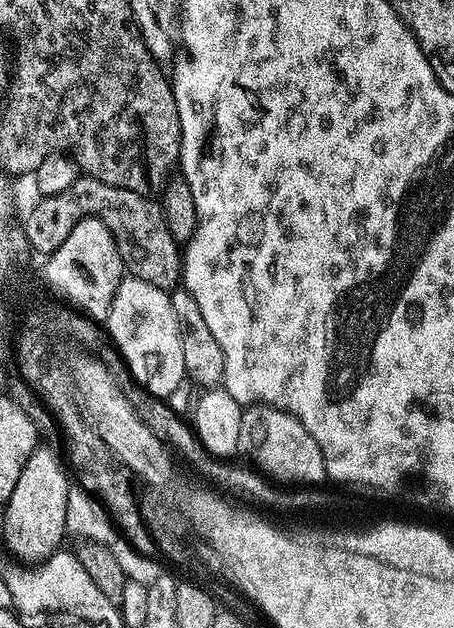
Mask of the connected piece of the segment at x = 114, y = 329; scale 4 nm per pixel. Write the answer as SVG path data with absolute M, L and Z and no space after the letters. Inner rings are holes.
M126 276L114 292L106 325L107 337L124 357L128 371L137 382L154 396L168 400L186 378L182 364L182 340L171 293L154 288L154 284L146 284L146 280Z

